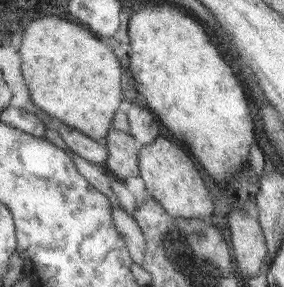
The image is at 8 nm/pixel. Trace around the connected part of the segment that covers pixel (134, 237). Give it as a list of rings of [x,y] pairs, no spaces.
[[[114,208],[114,216],[116,216],[116,226],[120,228],[124,238],[128,240],[128,246],[132,250],[132,258],[136,260],[138,266],[142,266],[146,262],[146,252],[148,252],[148,238],[144,234],[142,226],[124,208]]]

